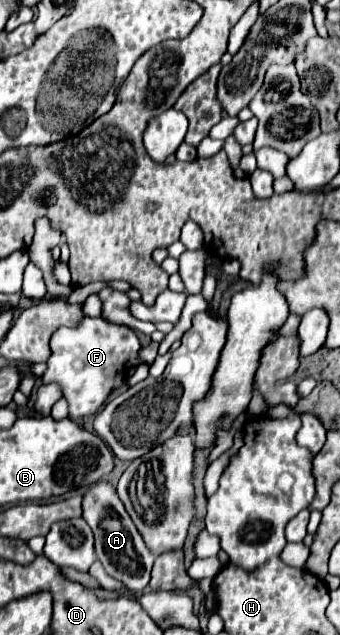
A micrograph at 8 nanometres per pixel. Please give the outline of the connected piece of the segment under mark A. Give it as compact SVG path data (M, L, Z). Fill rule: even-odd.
M100 481L98 485L90 487L88 493L84 495L82 503L82 517L84 521L92 527L94 539L96 539L96 555L98 561L102 563L104 571L114 577L114 579L124 579L124 585L132 591L142 591L148 585L150 579L150 569L154 563L154 555L146 549L138 529L130 521L130 515L126 513L122 501L116 495L116 489L110 483ZM124 575L124 577L122 577Z

